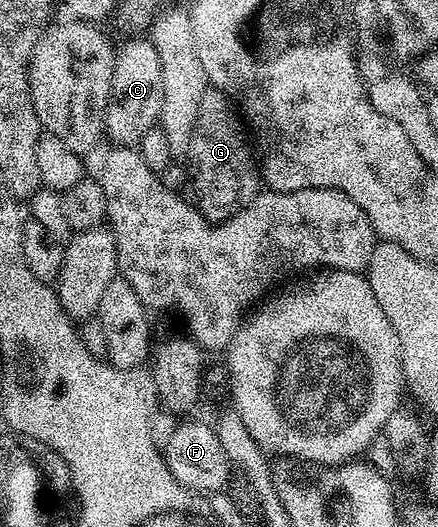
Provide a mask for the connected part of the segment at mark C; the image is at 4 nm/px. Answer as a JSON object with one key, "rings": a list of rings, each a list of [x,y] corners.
{"rings":[[[151,39],[132,40],[125,46],[116,56],[116,65],[110,74],[111,96],[108,100],[108,106],[104,112],[104,131],[107,139],[112,139],[111,143],[116,146],[136,146],[139,145],[142,134],[146,134],[146,130],[157,127],[160,118],[160,107],[162,106],[162,62],[158,62],[158,50],[153,46]]]}

